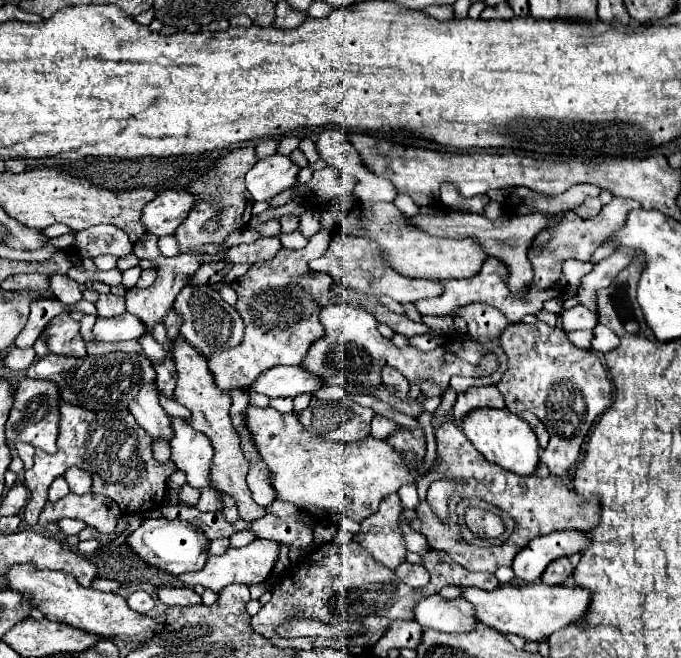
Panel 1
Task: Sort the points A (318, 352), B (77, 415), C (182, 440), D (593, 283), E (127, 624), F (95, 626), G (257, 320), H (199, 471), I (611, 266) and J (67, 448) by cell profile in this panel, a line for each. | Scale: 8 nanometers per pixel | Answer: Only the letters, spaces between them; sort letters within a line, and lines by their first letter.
A
B J
C H
D I
E F
G

